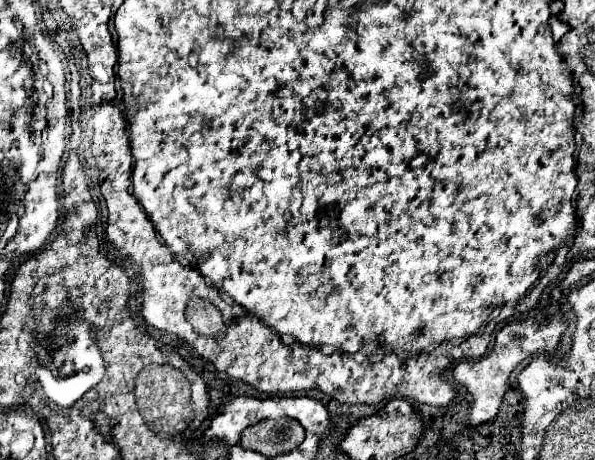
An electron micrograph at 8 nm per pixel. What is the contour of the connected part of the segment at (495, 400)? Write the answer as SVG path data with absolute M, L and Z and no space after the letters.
M537 317L525 320L525 322L511 322L501 332L497 332L495 346L493 346L493 350L489 354L485 354L483 358L479 358L475 362L463 362L463 364L457 364L453 368L455 382L465 386L467 392L471 394L471 398L473 398L473 406L471 406L471 412L467 416L471 426L483 424L483 422L487 422L487 420L497 416L497 412L499 412L499 408L503 404L503 398L505 398L505 394L509 390L509 374L525 358L531 358L531 356L537 356L537 354L545 354L545 356L555 354L561 336L569 327L555 326L555 330L540 330L541 326L537 324Z

